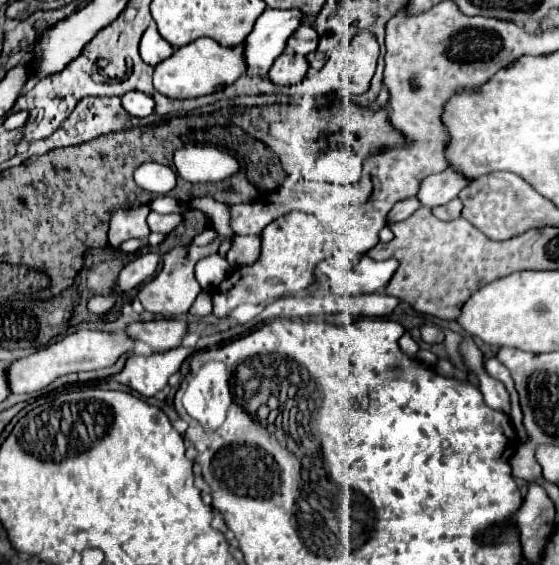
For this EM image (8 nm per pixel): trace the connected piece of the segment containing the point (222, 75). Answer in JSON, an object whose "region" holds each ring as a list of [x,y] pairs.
{"region":[[[208,37],[196,39],[176,49],[172,57],[168,57],[166,61],[154,67],[154,89],[170,99],[194,99],[194,97],[220,91],[226,85],[232,85],[246,71],[242,51],[244,51],[244,45],[222,47]]]}

